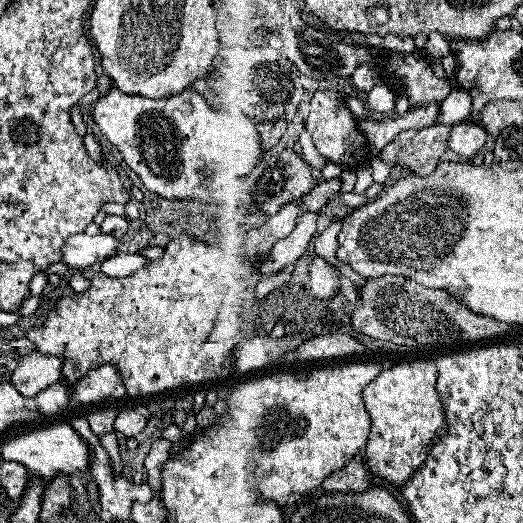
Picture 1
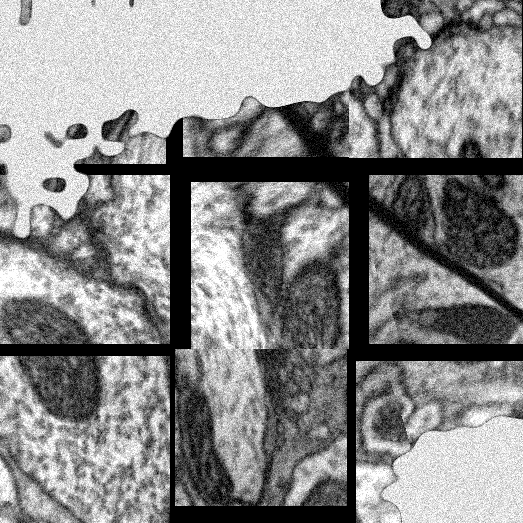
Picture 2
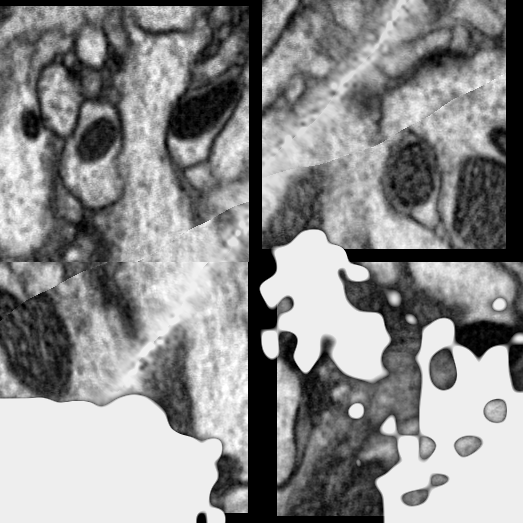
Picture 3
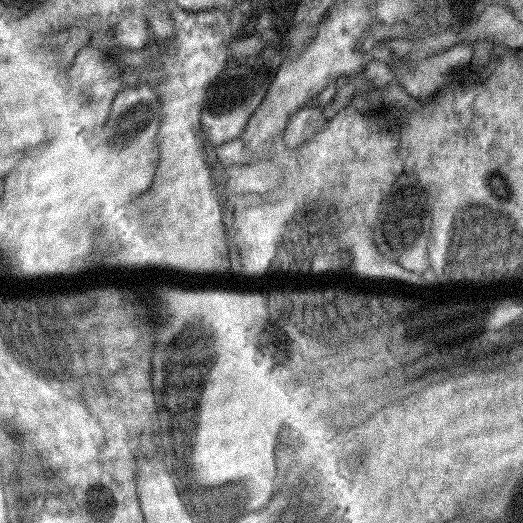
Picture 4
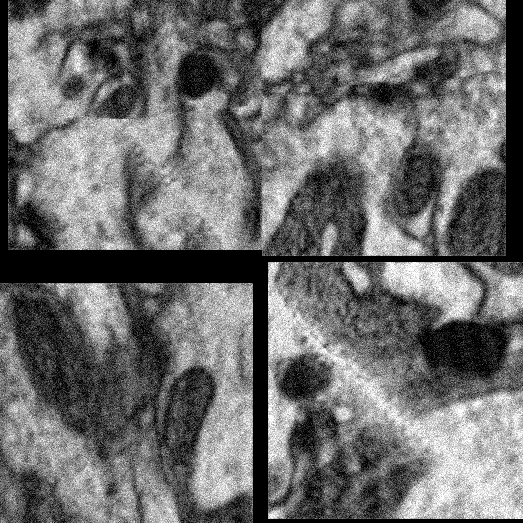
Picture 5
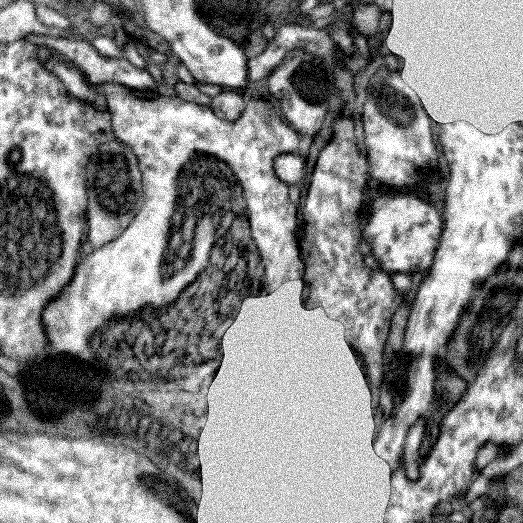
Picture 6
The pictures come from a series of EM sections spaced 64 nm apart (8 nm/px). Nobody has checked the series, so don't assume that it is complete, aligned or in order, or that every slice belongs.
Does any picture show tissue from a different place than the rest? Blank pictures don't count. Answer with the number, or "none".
1

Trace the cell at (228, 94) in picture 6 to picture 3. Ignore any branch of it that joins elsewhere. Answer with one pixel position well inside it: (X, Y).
(271, 128)

